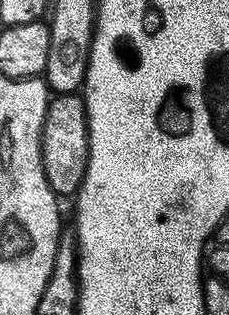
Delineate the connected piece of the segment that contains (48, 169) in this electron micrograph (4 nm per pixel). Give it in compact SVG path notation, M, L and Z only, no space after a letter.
M59 93L51 96L42 128L42 162L44 175L52 191L59 198L73 198L77 194L78 188L84 183L84 175L88 171L89 154L90 140L85 100L78 93Z

